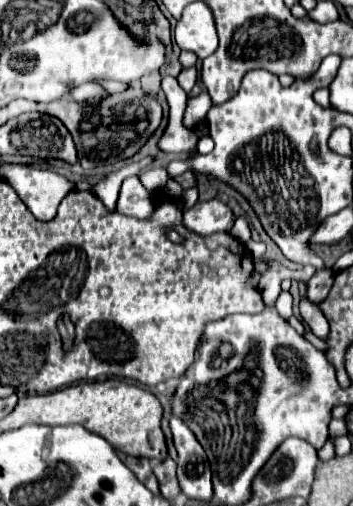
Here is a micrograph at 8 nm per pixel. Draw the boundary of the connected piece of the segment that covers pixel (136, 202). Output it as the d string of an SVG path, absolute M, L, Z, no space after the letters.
M138 177L124 179L118 197L118 211L126 217L134 217L140 221L148 221L152 217L154 213L152 195L146 191Z

